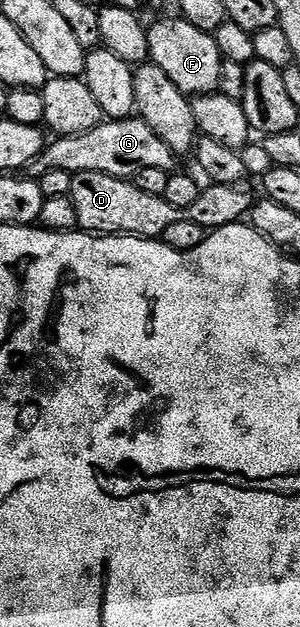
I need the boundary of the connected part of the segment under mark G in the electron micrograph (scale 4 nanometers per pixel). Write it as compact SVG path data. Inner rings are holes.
M106 119L88 133L64 135L47 142L42 151L31 161L28 171L31 176L40 177L52 169L64 169L76 176L82 173L104 173L114 178L133 180L140 169L164 169L173 172L176 156L142 119Z

